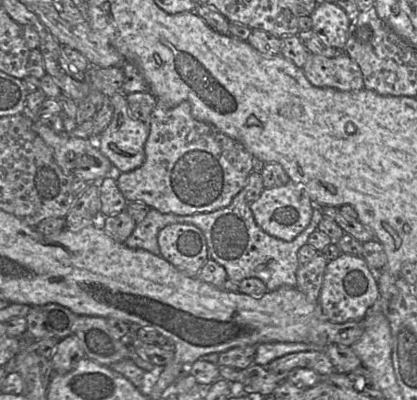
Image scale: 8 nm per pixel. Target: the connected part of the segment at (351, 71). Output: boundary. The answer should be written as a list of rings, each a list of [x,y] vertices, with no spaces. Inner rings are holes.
[[[346,52],[332,58],[310,53],[302,69],[308,81],[316,87],[340,91],[364,89],[360,67]]]

